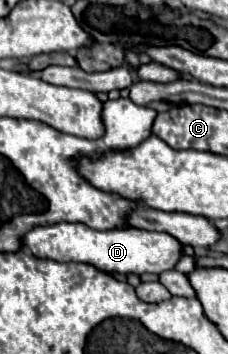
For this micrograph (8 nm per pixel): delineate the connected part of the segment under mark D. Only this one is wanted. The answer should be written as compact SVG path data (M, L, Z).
M56 223L48 227L34 227L24 235L24 245L40 259L54 261L76 261L88 263L104 273L120 275L142 275L142 273L164 273L174 269L180 259L182 245L168 233L144 231L144 229L114 229L114 231L96 231L82 223Z

